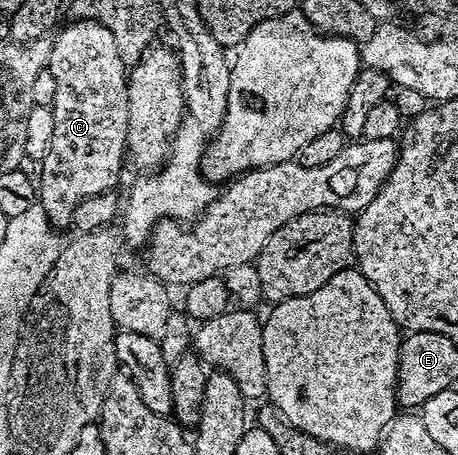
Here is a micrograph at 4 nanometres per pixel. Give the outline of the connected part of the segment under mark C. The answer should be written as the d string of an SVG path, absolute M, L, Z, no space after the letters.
M77 18L72 22L74 24L66 23L52 37L53 49L48 68L57 87L51 105L55 130L51 134L48 152L39 160L39 204L45 209L50 223L55 226L65 223L68 225L81 200L95 194L113 192L117 179L121 176L121 163L126 163L127 160L125 143L129 117L129 78L127 64L125 68L125 60L121 57L122 41L112 29L99 20Z

